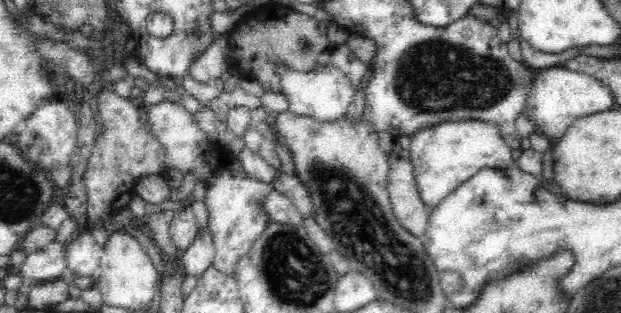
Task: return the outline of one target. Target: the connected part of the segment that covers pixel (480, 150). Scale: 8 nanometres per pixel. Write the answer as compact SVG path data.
M471 118L444 121L418 130L411 136L408 150L419 197L429 209L435 207L441 199L481 169L505 169L517 164L511 154L511 147L501 135L500 128L492 123Z

